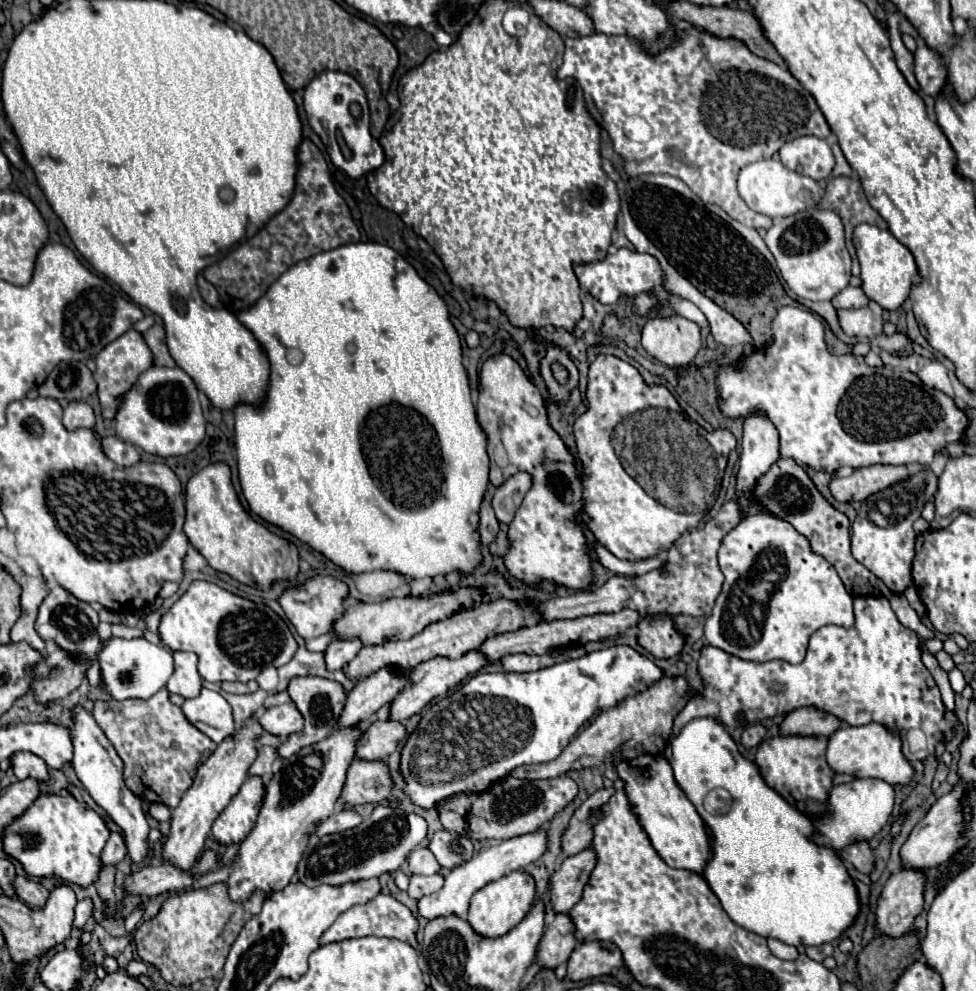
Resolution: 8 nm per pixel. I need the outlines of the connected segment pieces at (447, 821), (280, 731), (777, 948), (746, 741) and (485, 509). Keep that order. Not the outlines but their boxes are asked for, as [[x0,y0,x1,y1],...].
[[441,812,467,834],[257,702,303,738],[769,938,799,960],[741,724,765,748],[479,496,499,546]]

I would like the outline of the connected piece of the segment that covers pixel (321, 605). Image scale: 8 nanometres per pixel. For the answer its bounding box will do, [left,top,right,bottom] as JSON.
[279,576,347,640]

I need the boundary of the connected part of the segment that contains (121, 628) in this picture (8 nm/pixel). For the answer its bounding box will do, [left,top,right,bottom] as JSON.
[113,624,143,638]

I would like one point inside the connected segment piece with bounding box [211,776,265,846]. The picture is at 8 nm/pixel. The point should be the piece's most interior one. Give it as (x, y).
(234, 823)

